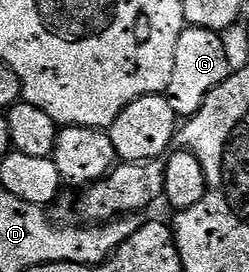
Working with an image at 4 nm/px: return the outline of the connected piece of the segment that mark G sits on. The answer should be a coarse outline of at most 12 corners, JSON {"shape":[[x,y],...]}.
{"shape":[[186,26],[164,92],[178,119],[229,78],[216,30]]}

